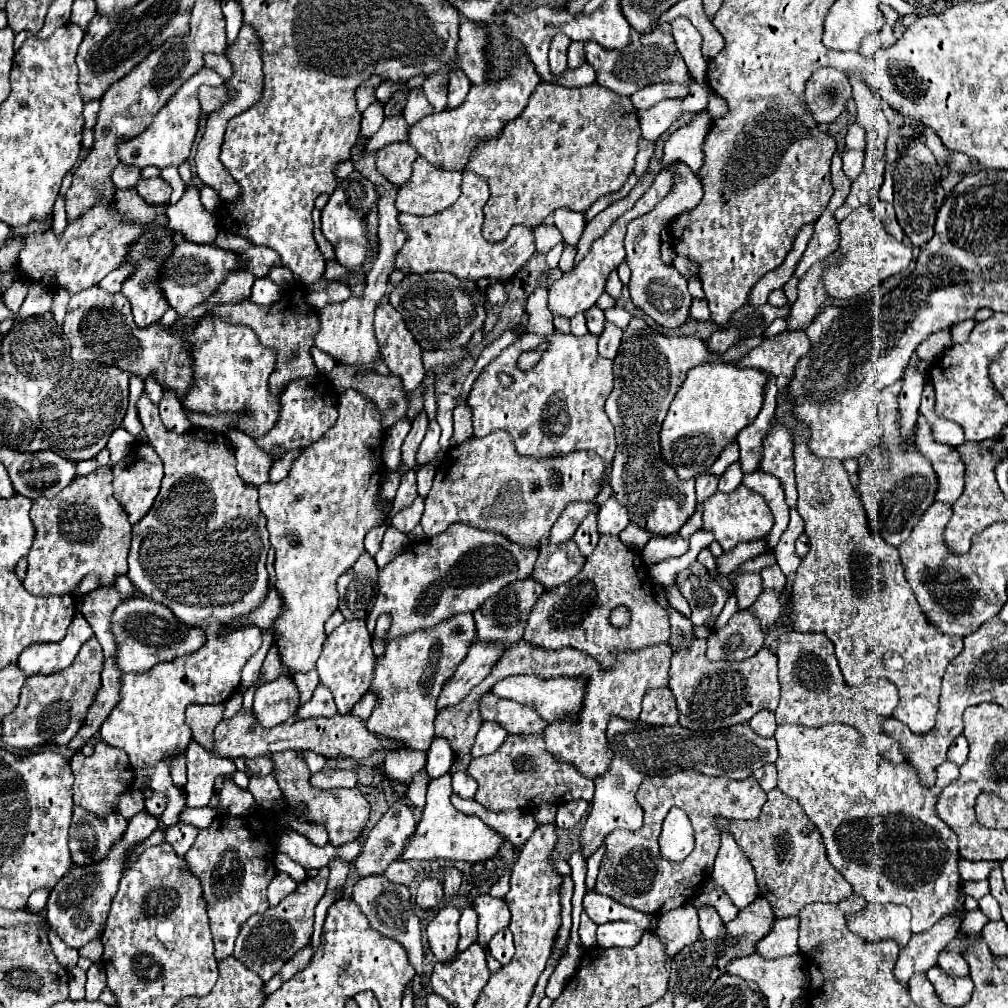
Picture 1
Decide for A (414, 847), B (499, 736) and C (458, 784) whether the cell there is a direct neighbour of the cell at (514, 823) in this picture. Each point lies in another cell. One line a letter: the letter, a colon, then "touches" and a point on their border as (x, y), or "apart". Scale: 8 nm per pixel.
A: touches (478, 816)
B: apart
C: touches (461, 796)

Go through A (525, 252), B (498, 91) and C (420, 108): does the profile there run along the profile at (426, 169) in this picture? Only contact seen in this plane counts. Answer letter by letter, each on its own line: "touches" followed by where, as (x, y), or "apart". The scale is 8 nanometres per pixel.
A: touches (440, 211)
B: touches (439, 167)
C: apart

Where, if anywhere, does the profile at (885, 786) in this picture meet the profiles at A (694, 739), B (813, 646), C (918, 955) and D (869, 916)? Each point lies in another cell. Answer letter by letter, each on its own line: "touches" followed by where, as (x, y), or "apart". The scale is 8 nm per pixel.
A: touches (776, 749)
B: touches (824, 725)
C: touches (933, 925)
D: touches (898, 904)

